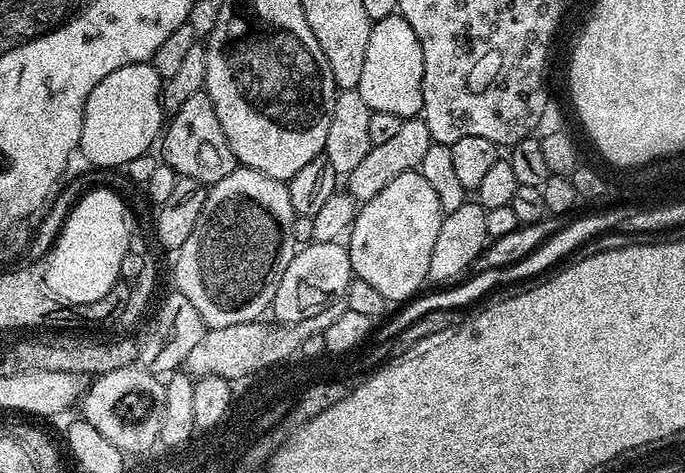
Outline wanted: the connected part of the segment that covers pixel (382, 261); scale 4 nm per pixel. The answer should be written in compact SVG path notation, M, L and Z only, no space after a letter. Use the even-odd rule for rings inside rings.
M418 170L398 174L386 190L359 205L347 233L346 247L355 279L374 286L386 302L413 299L428 280L430 254L434 251L438 226L442 226L445 215L438 206L433 188Z

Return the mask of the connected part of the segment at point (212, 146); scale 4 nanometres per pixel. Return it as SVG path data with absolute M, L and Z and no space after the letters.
M205 91L190 94L190 98L182 102L163 129L163 144L163 163L172 167L177 177L202 182L205 186L222 182L222 178L238 166L234 150L230 150L230 142L226 142L226 134L222 134L222 122L218 122L218 114L214 114L214 102L210 102Z

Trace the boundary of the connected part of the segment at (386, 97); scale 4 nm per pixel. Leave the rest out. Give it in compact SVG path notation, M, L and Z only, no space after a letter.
M402 15L387 16L373 23L370 30L370 42L366 42L366 63L362 65L362 78L359 91L362 102L373 112L398 114L402 118L416 118L422 113L422 46L418 42L418 34L414 34L410 22Z

